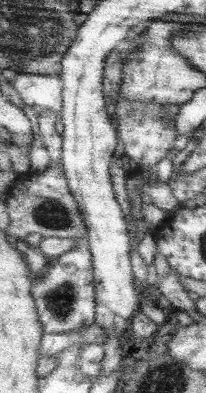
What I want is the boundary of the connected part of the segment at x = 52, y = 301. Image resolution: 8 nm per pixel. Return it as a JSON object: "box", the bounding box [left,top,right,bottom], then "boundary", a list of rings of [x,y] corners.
{"box":[32,238,96,334],"boundary":[[[86,238],[75,242],[68,253],[54,261],[49,260],[45,274],[34,275],[32,287],[36,308],[40,314],[44,333],[71,334],[96,323],[96,285],[94,284],[93,255]]]}

